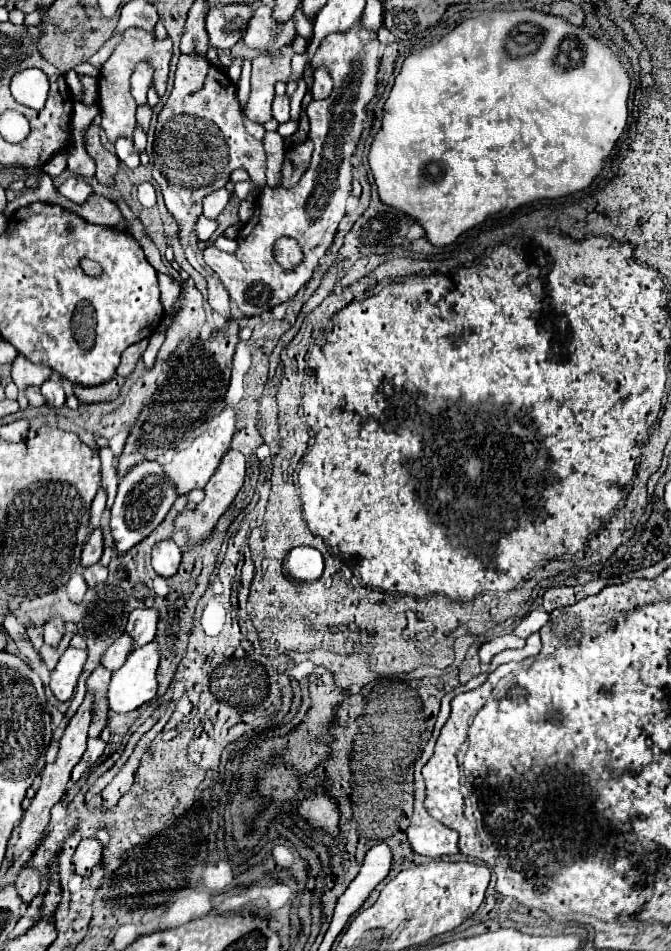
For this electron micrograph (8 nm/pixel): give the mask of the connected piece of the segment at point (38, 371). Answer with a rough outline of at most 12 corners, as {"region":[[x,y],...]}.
{"region":[[18,354],[12,380],[20,390],[21,410],[29,406],[26,386],[40,386],[52,374],[48,366],[34,364]]}

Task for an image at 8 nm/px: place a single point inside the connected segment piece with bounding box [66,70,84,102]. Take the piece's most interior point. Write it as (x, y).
(72, 80)

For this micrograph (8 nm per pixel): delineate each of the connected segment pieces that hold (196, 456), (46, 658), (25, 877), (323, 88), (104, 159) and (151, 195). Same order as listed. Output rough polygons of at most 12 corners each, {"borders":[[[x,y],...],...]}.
{"borders":[[[234,406],[164,466],[178,494],[202,488],[236,432]],[[42,646],[40,656],[52,672],[60,658],[60,648]],[[26,866],[16,878],[28,904],[40,892],[40,872]],[[314,70],[312,98],[324,100],[332,92],[326,70]],[[100,126],[86,132],[86,150],[96,160],[96,178],[112,184],[118,158],[100,142]],[[150,182],[138,186],[138,200],[146,208],[156,206]]]}

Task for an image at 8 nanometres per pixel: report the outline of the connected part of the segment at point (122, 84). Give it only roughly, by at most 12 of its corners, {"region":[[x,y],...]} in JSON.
{"region":[[128,28],[98,76],[98,106],[110,142],[132,138],[136,64],[154,70],[164,96],[170,36]]}

